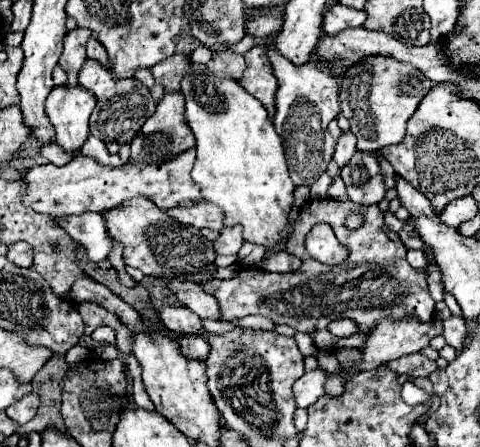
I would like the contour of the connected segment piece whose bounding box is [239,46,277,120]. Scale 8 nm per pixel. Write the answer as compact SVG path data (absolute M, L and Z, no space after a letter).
M253 46L245 54L245 60L247 60L247 68L245 68L245 74L239 80L239 84L265 106L269 120L273 120L275 118L277 80L271 74L271 66L267 62L263 46Z

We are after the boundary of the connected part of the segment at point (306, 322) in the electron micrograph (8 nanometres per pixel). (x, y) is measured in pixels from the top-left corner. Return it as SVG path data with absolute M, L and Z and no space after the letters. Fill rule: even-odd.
M333 198L309 200L309 204L301 208L297 222L291 226L289 240L293 240L293 246L305 246L305 234L319 222L327 222L333 232L339 234L339 242L349 252L347 260L337 266L327 266L313 260L311 256L305 256L297 272L273 274L257 268L247 268L229 280L211 280L205 290L219 300L225 320L263 314L275 324L287 324L299 332L309 334L319 350L327 352L363 346L367 340L365 330L369 332L383 318L403 320L405 316L415 316L421 322L431 322L435 314L435 300L427 290L425 270L417 270L407 264L407 248L403 250L405 244L395 232L385 226L383 214L377 206L351 206L351 202ZM349 212L359 212L365 218L365 222L355 230L349 230L345 226ZM337 318L355 320L363 332L351 338L333 336L327 326Z

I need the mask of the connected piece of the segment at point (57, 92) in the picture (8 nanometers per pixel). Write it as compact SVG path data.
M55 86L45 100L45 114L55 128L53 142L65 152L77 154L89 136L89 116L93 110L95 96L89 90Z

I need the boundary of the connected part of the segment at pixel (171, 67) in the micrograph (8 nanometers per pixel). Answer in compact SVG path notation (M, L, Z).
M171 56L171 58L155 64L151 68L151 74L153 74L155 82L159 82L165 88L165 92L179 90L179 82L183 78L187 62L189 62L189 56Z

